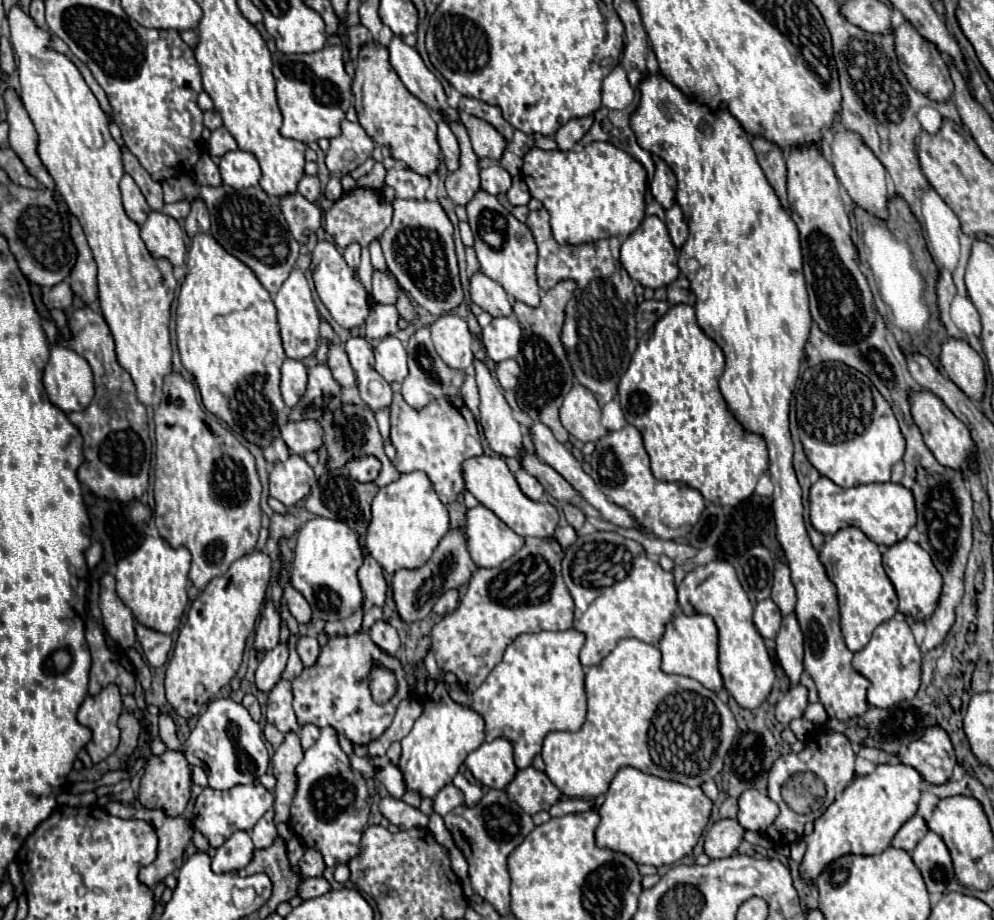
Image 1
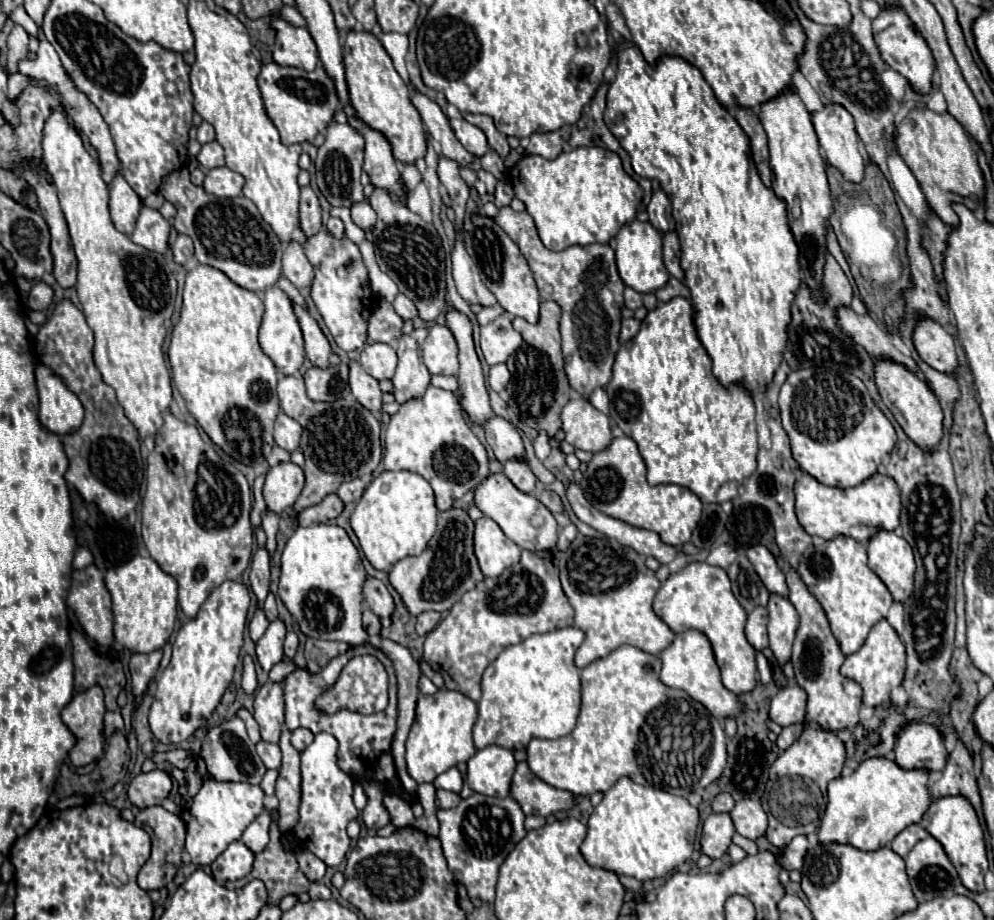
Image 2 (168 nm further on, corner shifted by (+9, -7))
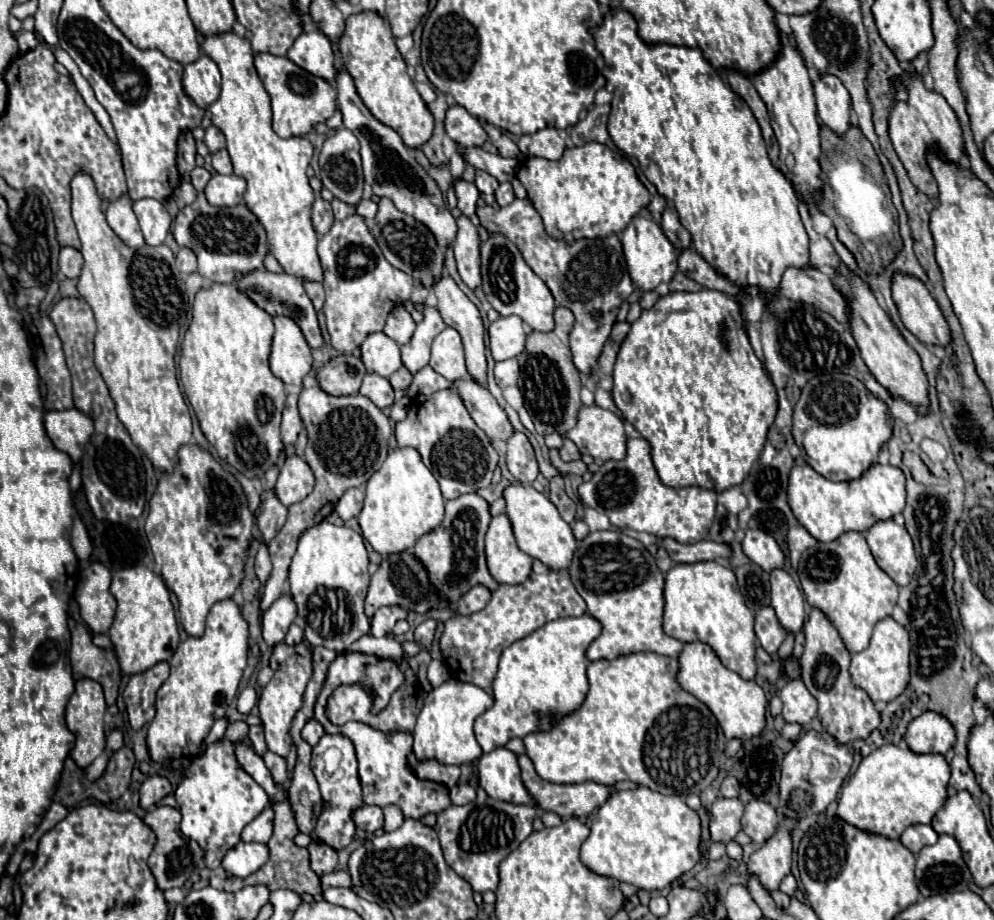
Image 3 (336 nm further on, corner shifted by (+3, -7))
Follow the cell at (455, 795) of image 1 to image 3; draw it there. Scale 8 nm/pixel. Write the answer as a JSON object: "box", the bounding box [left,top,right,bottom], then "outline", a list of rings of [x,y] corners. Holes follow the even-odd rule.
{"box":[450,783,476,805],"outline":[[[460,783],[460,785],[450,789],[450,799],[454,805],[466,805],[466,803],[476,799],[476,789],[468,783]]]}

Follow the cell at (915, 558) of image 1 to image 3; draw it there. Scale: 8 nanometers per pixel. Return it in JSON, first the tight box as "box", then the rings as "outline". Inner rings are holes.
{"box":[866,519,918,585],"outline":[[[892,519],[876,521],[866,531],[866,541],[872,549],[876,563],[898,583],[908,585],[912,573],[916,571],[918,557],[914,553],[912,537],[906,527],[896,525]]]}

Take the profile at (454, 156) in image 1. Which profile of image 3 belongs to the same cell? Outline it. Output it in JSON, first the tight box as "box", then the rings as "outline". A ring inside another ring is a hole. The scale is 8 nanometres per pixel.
{"box":[454,181,478,217],"outline":[[[456,181],[454,183],[456,195],[458,195],[458,209],[466,215],[466,217],[474,217],[476,213],[476,201],[478,201],[478,189],[474,183],[466,183],[466,181]]]}

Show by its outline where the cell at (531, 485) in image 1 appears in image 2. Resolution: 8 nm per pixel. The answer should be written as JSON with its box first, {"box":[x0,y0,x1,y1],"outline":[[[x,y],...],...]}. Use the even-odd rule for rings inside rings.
{"box":[504,461,536,493],"outline":[[[506,461],[506,463],[504,463],[504,473],[506,473],[506,477],[508,477],[522,493],[532,493],[532,491],[534,491],[536,477],[534,477],[534,473],[530,471],[528,463],[522,463],[522,461]]]}

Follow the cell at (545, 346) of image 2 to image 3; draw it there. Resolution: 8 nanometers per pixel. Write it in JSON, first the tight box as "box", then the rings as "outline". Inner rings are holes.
{"box":[518,307,582,435],"outline":[[[556,307],[554,311],[556,327],[550,333],[532,331],[526,339],[524,353],[530,357],[518,357],[520,361],[520,387],[524,393],[524,405],[534,419],[534,427],[538,435],[558,433],[566,435],[578,421],[578,411],[582,407],[580,401],[580,375],[574,367],[572,353],[568,347],[568,333],[574,325],[574,313],[566,307]]]}

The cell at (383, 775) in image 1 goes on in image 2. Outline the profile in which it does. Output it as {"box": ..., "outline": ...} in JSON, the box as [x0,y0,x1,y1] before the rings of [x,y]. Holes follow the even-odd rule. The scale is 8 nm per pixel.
{"box":[384,793,414,827],"outline":[[[386,793],[384,795],[384,805],[392,817],[392,825],[394,827],[410,827],[414,823],[414,815],[410,809],[410,803],[398,795],[398,793]]]}

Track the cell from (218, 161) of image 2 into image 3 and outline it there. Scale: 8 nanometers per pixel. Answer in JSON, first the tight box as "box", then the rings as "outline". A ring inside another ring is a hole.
{"box":[212,149,232,175],"outline":[[[226,149],[212,155],[212,167],[222,175],[232,175],[232,161],[230,161],[230,155]]]}

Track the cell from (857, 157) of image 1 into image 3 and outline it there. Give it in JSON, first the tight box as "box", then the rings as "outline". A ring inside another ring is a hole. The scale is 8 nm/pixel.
{"box":[814,75,850,135],"outline":[[[820,75],[814,83],[814,95],[818,105],[818,117],[834,133],[844,135],[850,125],[850,93],[844,89],[836,75]]]}

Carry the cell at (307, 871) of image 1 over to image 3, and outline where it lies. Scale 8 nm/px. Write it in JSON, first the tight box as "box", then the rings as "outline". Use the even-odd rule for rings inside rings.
{"box":[308,837,338,877],"outline":[[[312,837],[312,843],[308,845],[310,851],[310,863],[312,863],[312,871],[322,877],[326,873],[332,873],[338,865],[338,853],[336,849],[332,849],[330,845],[322,843],[320,839]]]}

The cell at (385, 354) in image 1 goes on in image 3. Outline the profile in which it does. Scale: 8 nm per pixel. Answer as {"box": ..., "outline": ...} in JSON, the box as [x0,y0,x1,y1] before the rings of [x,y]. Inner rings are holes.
{"box":[360,331,402,377],"outline":[[[382,331],[370,333],[360,345],[360,351],[362,351],[362,361],[370,373],[390,377],[402,365],[400,347]]]}

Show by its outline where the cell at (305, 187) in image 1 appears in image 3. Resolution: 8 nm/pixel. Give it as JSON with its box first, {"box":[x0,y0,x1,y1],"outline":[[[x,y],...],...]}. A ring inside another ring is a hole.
{"box":[312,195,334,235],"outline":[[[320,195],[316,197],[314,205],[312,205],[312,223],[318,235],[326,235],[334,223],[334,215],[332,215],[332,207],[328,201],[324,201]]]}

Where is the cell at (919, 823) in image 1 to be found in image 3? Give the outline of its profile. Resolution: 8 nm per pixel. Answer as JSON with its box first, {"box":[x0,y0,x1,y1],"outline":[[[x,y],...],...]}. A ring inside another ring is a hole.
{"box":[900,825,938,855],"outline":[[[910,825],[902,837],[900,837],[902,845],[908,847],[914,855],[920,853],[922,847],[926,845],[934,845],[938,841],[938,833],[932,829],[932,825]]]}

